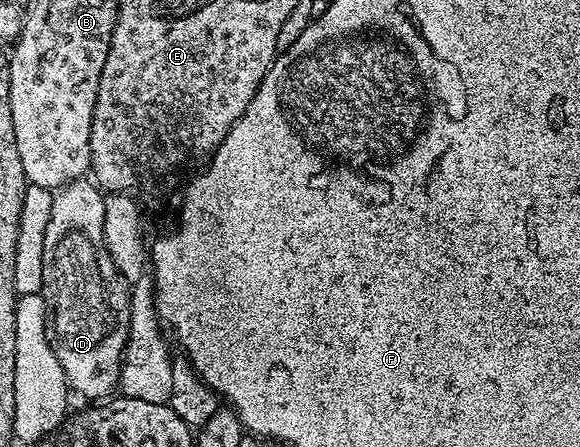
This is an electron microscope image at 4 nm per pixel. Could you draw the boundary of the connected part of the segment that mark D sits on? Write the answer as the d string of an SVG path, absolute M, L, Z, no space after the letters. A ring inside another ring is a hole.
M83 177L67 187L61 188L53 196L50 203L50 216L46 219L46 228L42 231L42 288L40 294L46 300L46 329L50 337L50 347L56 353L56 361L60 361L65 382L74 391L79 391L90 401L102 401L115 394L122 378L122 360L126 354L126 343L130 340L130 297L131 284L118 271L113 258L106 247L104 235L105 194L100 190L97 182Z

